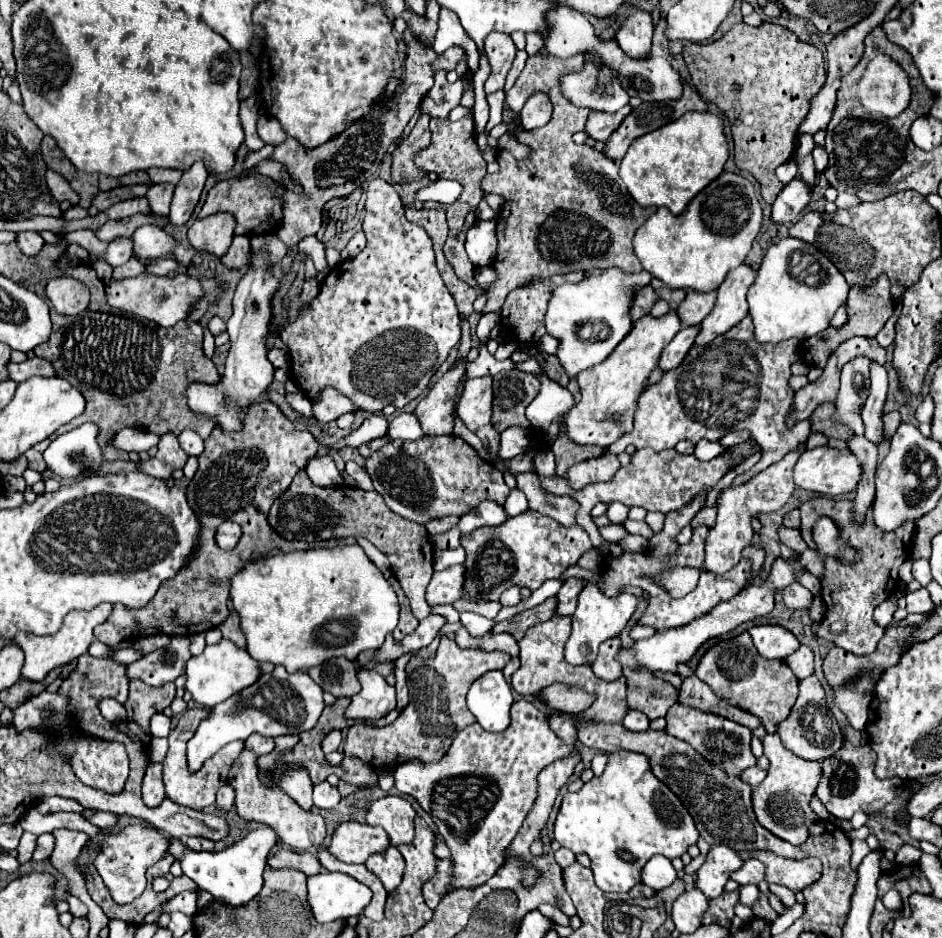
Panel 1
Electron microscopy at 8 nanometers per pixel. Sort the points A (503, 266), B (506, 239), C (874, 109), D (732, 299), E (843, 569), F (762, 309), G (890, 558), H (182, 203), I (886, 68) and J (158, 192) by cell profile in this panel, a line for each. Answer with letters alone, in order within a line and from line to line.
A B
C I
D
E G
F
H
J

